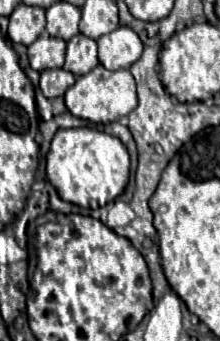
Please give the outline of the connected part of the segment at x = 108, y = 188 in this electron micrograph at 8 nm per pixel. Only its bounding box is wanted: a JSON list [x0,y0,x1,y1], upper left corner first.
[46,126,129,210]

